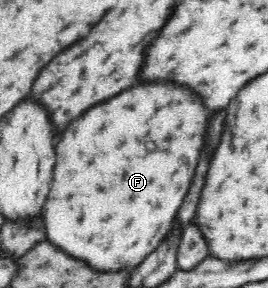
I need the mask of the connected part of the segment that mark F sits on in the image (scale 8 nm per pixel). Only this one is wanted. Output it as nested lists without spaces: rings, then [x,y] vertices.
[[[156,83],[122,91],[70,123],[56,147],[54,181],[46,199],[44,225],[48,241],[96,271],[135,271],[150,251],[158,249],[172,227],[194,177],[206,121],[204,105],[188,89],[174,83]]]

